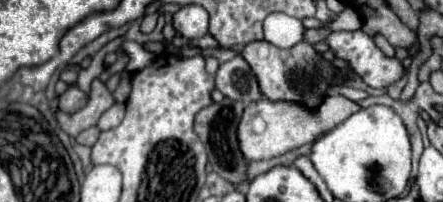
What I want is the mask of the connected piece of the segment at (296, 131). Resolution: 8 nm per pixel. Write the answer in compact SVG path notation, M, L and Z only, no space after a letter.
M329 94L323 98L323 102L317 108L307 108L299 102L285 102L285 100L267 100L263 98L261 102L251 102L243 118L239 122L239 142L241 142L241 152L245 154L247 160L267 160L281 156L289 150L295 150L299 146L311 144L315 138L321 134L333 130L339 126L343 120L347 120L351 114L359 112L361 106L341 94Z

